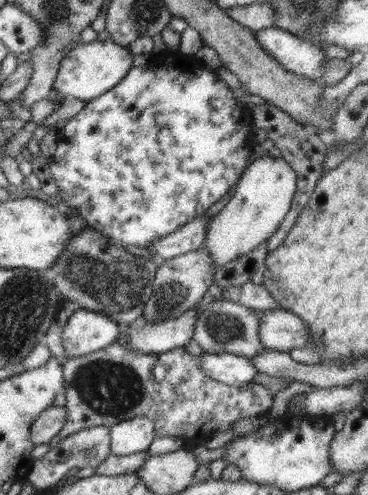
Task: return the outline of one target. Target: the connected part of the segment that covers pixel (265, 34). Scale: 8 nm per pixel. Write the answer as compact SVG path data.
M276 27L254 31L256 41L283 65L284 69L323 82L323 63L325 52L316 44Z

